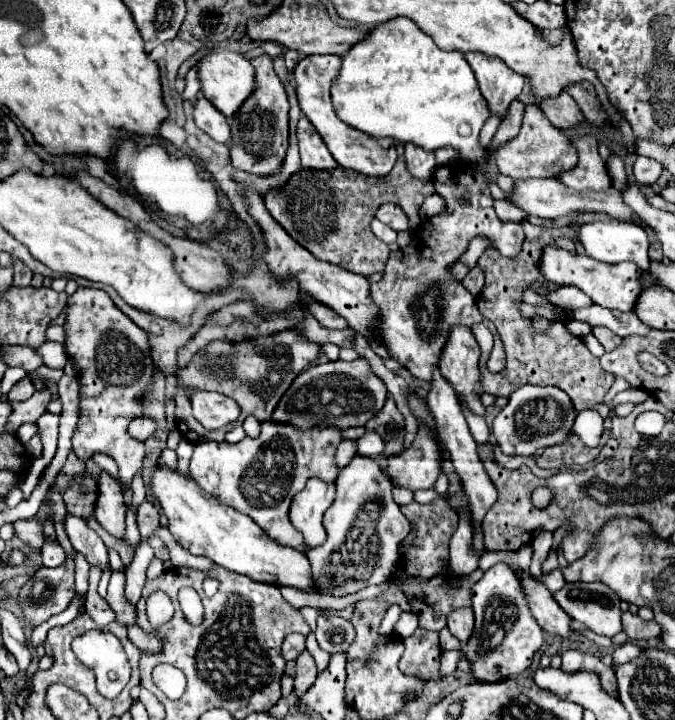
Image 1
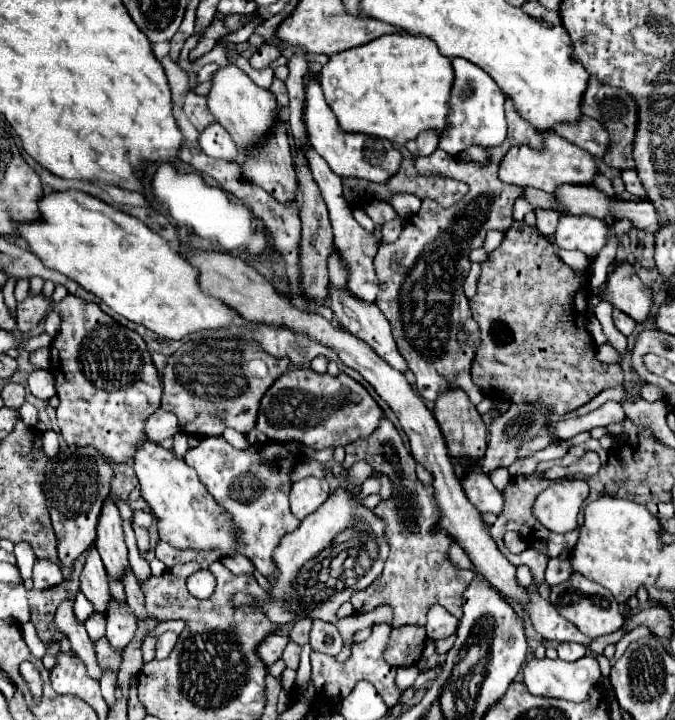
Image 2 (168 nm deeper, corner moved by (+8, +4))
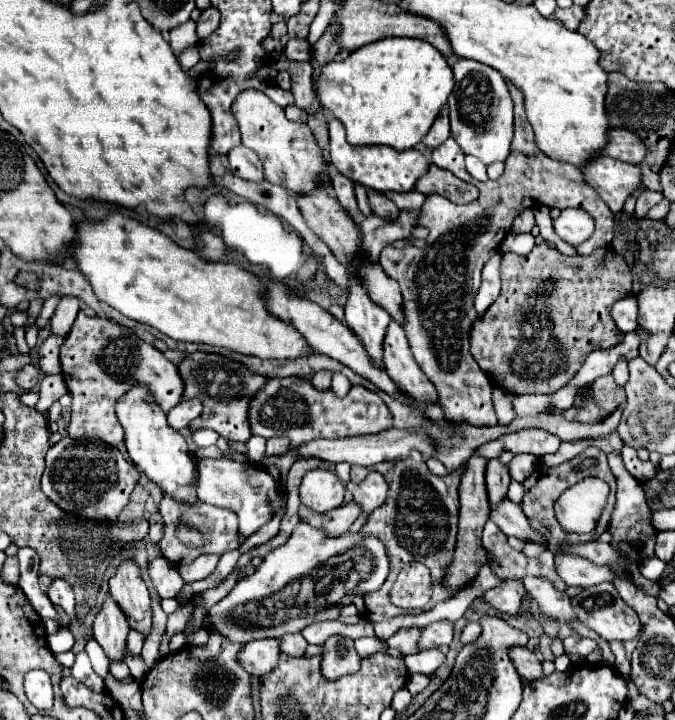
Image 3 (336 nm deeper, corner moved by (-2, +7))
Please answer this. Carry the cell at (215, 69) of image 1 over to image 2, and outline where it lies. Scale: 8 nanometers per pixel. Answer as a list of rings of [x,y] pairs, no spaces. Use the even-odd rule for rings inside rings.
[[[229,64],[227,68],[219,68],[211,76],[211,90],[207,94],[207,106],[209,106],[211,114],[217,118],[217,122],[231,134],[231,138],[235,140],[235,144],[239,148],[247,148],[253,142],[261,140],[269,132],[273,118],[277,114],[275,96],[269,90],[257,86],[235,64]]]

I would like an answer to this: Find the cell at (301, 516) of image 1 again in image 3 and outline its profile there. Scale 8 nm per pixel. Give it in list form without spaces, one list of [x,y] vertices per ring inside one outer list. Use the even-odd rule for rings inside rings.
[[[325,469],[307,471],[299,491],[301,503],[319,513],[327,513],[341,507],[345,497],[345,485],[339,481],[335,473]]]

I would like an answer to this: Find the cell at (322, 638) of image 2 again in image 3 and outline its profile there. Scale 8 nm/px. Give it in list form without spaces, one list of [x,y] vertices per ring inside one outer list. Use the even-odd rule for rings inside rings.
[[[335,635],[325,641],[325,649],[321,655],[323,679],[335,681],[345,675],[357,673],[359,667],[361,667],[361,657],[353,647],[353,639]]]

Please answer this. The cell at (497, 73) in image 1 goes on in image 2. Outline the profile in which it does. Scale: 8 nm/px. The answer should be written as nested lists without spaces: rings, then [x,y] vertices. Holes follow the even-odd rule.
[[[453,58],[451,64],[455,70],[455,84],[449,100],[451,104],[449,130],[439,138],[439,148],[455,156],[471,144],[477,144],[483,148],[501,144],[507,136],[507,120],[505,120],[505,108],[503,108],[507,96],[497,88],[497,82],[479,66],[473,66],[465,58]]]

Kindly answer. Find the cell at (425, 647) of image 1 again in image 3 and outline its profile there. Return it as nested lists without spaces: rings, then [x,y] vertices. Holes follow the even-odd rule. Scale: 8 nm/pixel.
[[[403,629],[395,633],[391,639],[387,639],[387,647],[397,647],[405,655],[411,655],[417,651],[417,639],[419,639],[421,629]]]

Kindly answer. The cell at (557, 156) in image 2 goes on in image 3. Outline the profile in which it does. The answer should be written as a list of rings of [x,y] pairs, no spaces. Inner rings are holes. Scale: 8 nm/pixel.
[[[597,157],[587,165],[587,169],[581,171],[585,181],[603,197],[613,213],[623,209],[629,195],[643,189],[641,169],[619,159]]]

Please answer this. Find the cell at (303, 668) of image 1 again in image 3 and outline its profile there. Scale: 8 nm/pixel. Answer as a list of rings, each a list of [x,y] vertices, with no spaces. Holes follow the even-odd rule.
[[[295,633],[295,635],[281,637],[281,639],[279,639],[279,647],[281,647],[283,653],[293,655],[293,657],[299,657],[299,655],[305,653],[305,649],[307,649],[307,641],[303,639],[301,633]]]

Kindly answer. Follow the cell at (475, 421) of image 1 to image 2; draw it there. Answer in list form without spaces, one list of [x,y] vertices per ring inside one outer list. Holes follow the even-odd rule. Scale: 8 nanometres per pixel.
[[[497,468],[497,470],[493,470],[489,474],[489,478],[491,478],[491,482],[495,484],[497,490],[503,490],[507,486],[507,482],[509,482],[509,472],[505,468]]]

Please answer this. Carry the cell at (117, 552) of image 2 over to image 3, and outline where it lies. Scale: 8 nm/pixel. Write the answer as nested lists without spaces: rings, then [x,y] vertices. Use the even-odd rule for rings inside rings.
[[[125,561],[117,569],[115,577],[109,581],[109,593],[111,599],[119,605],[119,609],[123,609],[129,627],[139,631],[143,639],[147,639],[153,625],[153,613],[149,591],[141,579],[139,567],[131,561]]]

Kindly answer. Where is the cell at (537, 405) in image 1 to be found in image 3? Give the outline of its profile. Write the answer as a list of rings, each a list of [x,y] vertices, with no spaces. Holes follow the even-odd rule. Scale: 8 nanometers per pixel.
[[[491,459],[485,469],[485,481],[487,481],[487,497],[491,497],[491,505],[499,505],[499,501],[507,497],[507,487],[511,483],[507,465],[501,465],[499,459]]]

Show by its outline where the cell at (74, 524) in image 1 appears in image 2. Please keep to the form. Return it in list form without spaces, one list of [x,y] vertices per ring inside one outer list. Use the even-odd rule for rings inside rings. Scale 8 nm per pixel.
[[[91,544],[87,548],[85,566],[81,570],[79,580],[81,580],[81,590],[93,602],[95,612],[105,614],[107,612],[107,602],[109,602],[109,584],[107,584],[105,566],[101,564],[101,556],[99,556],[95,544]]]

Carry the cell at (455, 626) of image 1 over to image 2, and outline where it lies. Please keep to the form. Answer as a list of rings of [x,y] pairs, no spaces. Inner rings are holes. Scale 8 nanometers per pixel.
[[[433,606],[427,614],[427,636],[429,638],[447,638],[451,634],[455,634],[459,620],[455,616],[451,616],[451,612],[447,612],[441,606]]]

